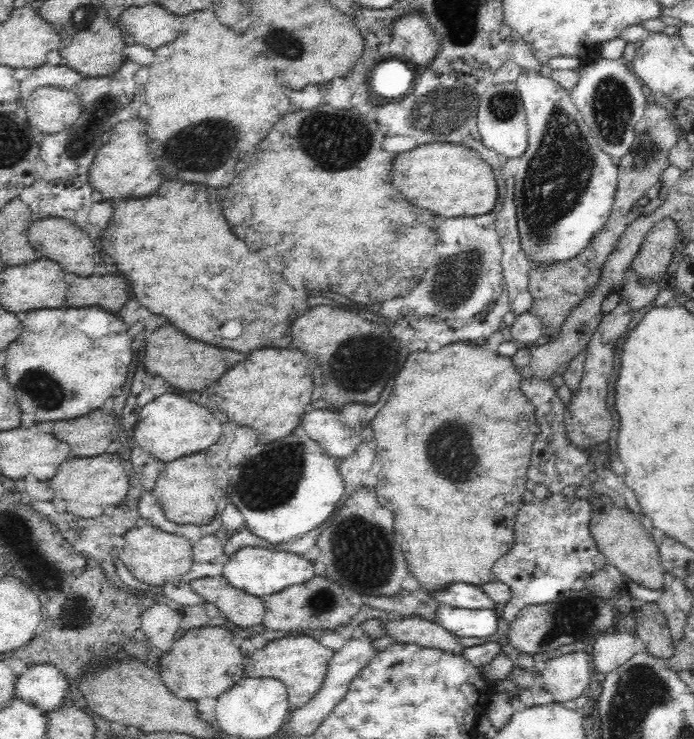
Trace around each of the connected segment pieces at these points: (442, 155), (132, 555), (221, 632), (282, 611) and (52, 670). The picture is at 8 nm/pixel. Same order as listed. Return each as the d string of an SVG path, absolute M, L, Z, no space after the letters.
M428 143L398 154L392 164L392 184L410 204L442 214L444 218L480 216L500 201L496 200L497 182L492 168L466 145Z
M146 526L131 528L123 536L125 545L120 552L120 558L124 566L131 572L132 576L140 582L152 584L152 586L164 586L166 583L180 584L180 579L184 576L192 566L193 563L193 545L190 540L183 537L181 534L175 535L174 533L164 532L156 526Z
M202 627L185 632L174 648L159 658L158 671L165 685L178 697L197 702L201 698L218 698L245 676L244 657L232 644L233 636L222 627Z
M315 575L303 582L284 588L273 595L261 597L264 603L265 616L263 618L263 628L268 630L284 630L284 632L294 632L294 630L325 630L334 631L339 626L345 626L358 614L359 608L350 603L344 594L342 586L325 576Z
M50 664L28 667L15 684L15 696L18 699L37 706L45 713L62 708L71 693L69 681L58 668Z

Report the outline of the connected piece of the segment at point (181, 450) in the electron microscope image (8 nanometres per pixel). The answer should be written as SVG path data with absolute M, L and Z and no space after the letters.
M164 394L146 404L140 416L142 418L133 431L134 441L154 458L164 460L164 463L206 450L218 442L222 432L218 420L206 408L174 394Z

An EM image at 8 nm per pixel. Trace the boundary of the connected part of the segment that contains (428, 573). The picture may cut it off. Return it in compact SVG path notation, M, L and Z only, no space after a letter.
M463 341L452 343L442 347L439 351L427 353L426 351L414 351L406 358L406 364L394 378L392 394L386 402L386 406L375 414L371 424L374 437L378 440L376 452L382 460L382 468L378 474L378 486L376 494L384 508L392 510L394 514L394 532L396 540L402 547L407 567L416 576L420 583L420 589L432 592L440 590L450 583L463 582L480 587L493 580L493 566L513 546L515 541L514 527L517 524L517 512L522 508L523 494L527 491L527 470L531 463L533 442L539 434L539 427L535 420L535 406L530 399L522 393L522 372L514 366L511 358L501 356L496 351L489 351L477 344L464 343Z

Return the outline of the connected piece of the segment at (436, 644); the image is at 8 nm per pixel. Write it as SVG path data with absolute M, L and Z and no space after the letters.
M403 617L401 621L384 623L389 636L392 636L396 643L415 643L424 648L455 655L462 655L465 649L459 642L458 636L448 632L436 621L420 617Z

